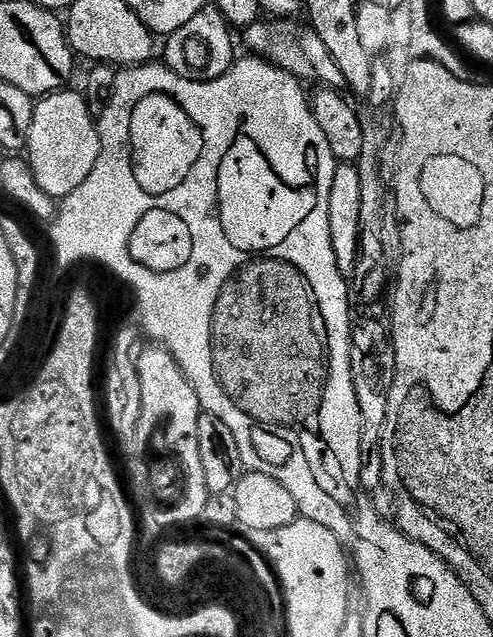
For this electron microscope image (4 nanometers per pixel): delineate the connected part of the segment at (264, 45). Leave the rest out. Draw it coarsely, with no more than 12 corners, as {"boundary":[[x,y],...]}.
{"boundary":[[272,19],[243,30],[255,55],[333,91],[348,84],[311,25]]}

